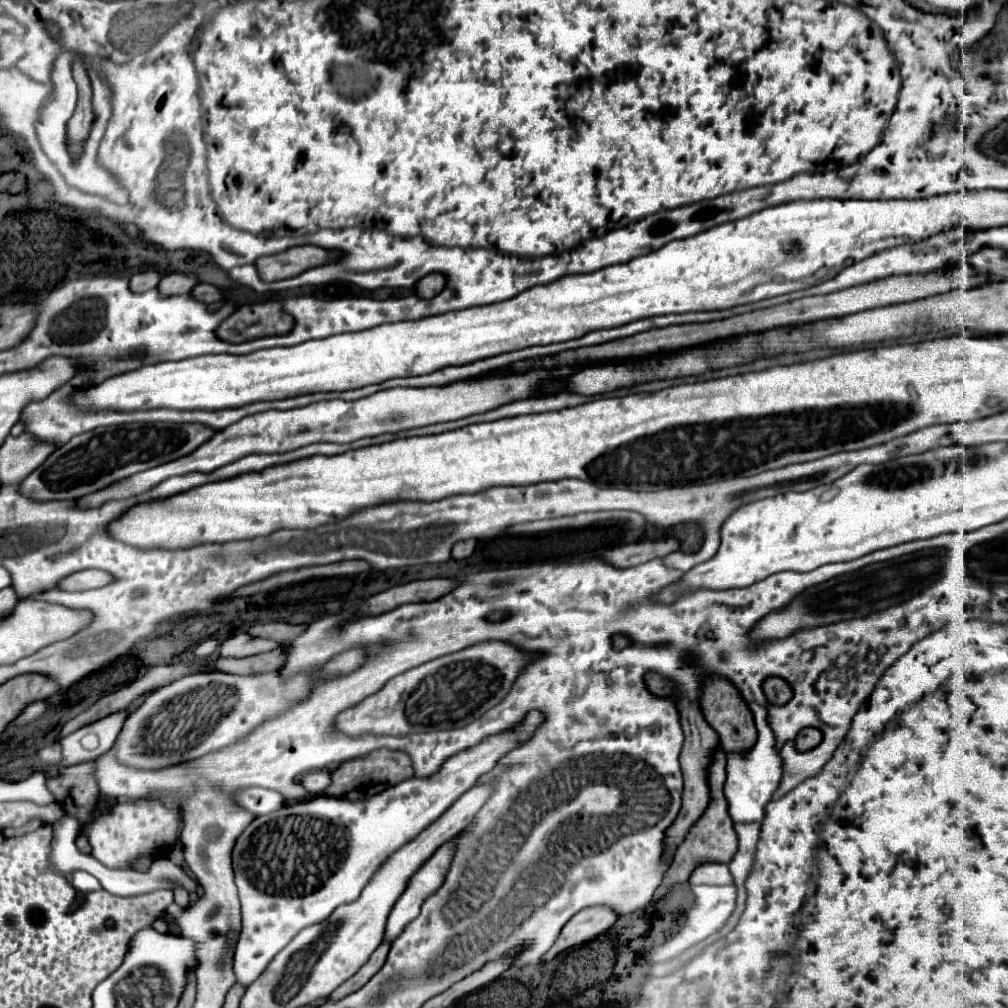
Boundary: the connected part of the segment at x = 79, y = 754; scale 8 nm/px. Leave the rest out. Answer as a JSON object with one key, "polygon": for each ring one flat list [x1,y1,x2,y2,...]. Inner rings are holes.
{"polygon":[[126,711,110,713,110,717,102,717,102,721,84,725,82,729,64,737,62,753,64,753,66,765,94,761,96,757,104,755,112,747,118,731,122,727,124,717,126,717]]}

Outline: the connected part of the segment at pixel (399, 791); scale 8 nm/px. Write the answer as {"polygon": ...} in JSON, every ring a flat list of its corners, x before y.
{"polygon":[[530,711,508,733,486,737,486,741,446,759,438,773,422,779,410,777,362,801,320,795,256,817,232,851,242,903,242,931,234,951,236,981,248,987,304,927,324,921,338,905,356,901,390,853,434,823,508,751,526,743,538,725,542,725,542,715]]}

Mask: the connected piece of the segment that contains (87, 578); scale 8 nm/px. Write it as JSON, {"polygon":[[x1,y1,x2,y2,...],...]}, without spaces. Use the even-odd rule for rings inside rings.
{"polygon":[[86,569,86,571,78,571,78,573,68,575,58,585,62,589,66,589,66,591,86,591,86,589,106,587,110,583,114,583,114,575,110,575,108,571,102,571,102,569]]}

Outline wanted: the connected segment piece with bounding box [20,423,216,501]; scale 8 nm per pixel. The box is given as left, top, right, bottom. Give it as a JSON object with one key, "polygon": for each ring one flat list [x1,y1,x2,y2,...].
{"polygon":[[132,423,120,427,98,427,94,431,76,435,66,445,58,447,58,451,54,451,46,459,46,463,42,463,34,473,30,473,20,483,20,493,36,501,82,497,122,477,130,477,134,473,190,455,194,449,198,449,214,435,216,431,198,423,184,423,184,425]]}

